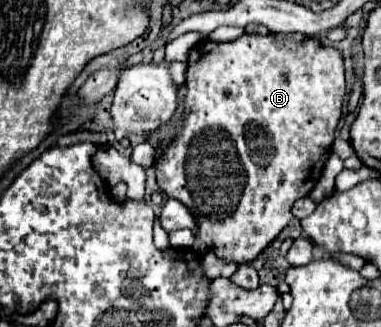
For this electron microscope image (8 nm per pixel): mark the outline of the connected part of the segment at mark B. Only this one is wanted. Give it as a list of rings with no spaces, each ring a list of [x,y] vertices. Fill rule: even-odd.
[[[244,34],[238,40],[226,42],[226,44],[202,40],[188,54],[186,88],[188,88],[188,94],[184,98],[186,120],[184,120],[180,132],[176,134],[176,138],[164,148],[164,152],[154,162],[158,186],[168,198],[174,198],[174,200],[186,204],[186,208],[190,208],[190,212],[194,214],[194,220],[196,220],[196,238],[202,240],[208,246],[208,250],[216,254],[218,260],[234,262],[236,266],[250,264],[266,250],[266,246],[282,232],[282,228],[294,220],[294,216],[290,212],[292,204],[298,198],[308,196],[312,192],[314,184],[318,182],[318,178],[322,174],[324,162],[330,156],[334,128],[342,116],[342,104],[344,104],[344,94],[346,94],[342,54],[330,46],[322,46],[318,42],[318,38],[298,36],[298,34],[266,34],[266,36]]]

